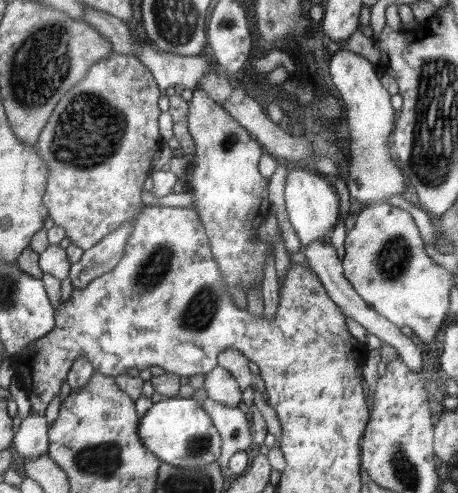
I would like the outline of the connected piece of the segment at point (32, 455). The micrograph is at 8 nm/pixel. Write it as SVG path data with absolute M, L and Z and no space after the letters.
M30 412L14 434L13 448L24 460L36 460L40 454L47 454L49 438L45 416Z

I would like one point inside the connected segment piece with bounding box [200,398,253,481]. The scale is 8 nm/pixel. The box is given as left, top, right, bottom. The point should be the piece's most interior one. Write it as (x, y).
(234, 428)

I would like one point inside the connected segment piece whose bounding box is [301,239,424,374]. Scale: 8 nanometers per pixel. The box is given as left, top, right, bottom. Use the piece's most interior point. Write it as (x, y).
(324, 262)

